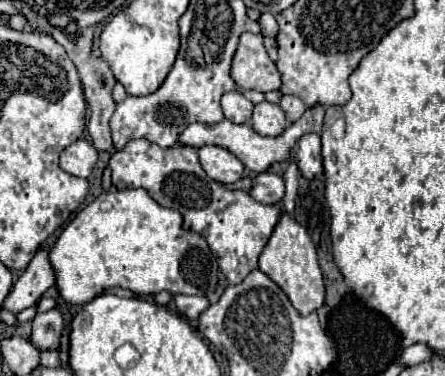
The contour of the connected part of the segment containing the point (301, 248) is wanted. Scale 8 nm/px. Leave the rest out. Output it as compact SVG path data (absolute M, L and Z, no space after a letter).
M282 214L268 244L260 252L258 268L268 274L286 294L290 294L290 302L300 310L300 314L310 314L312 310L318 310L324 302L324 280L316 258L316 248L306 232L304 226L300 226L290 214Z

